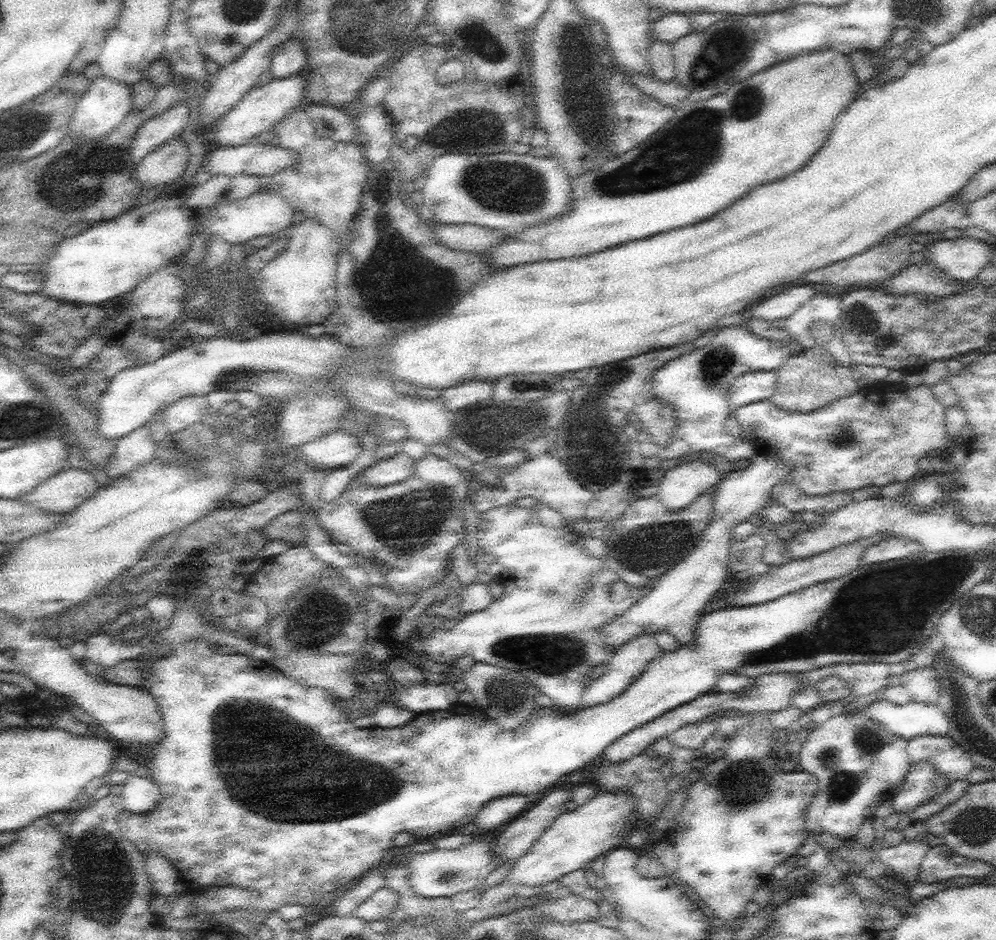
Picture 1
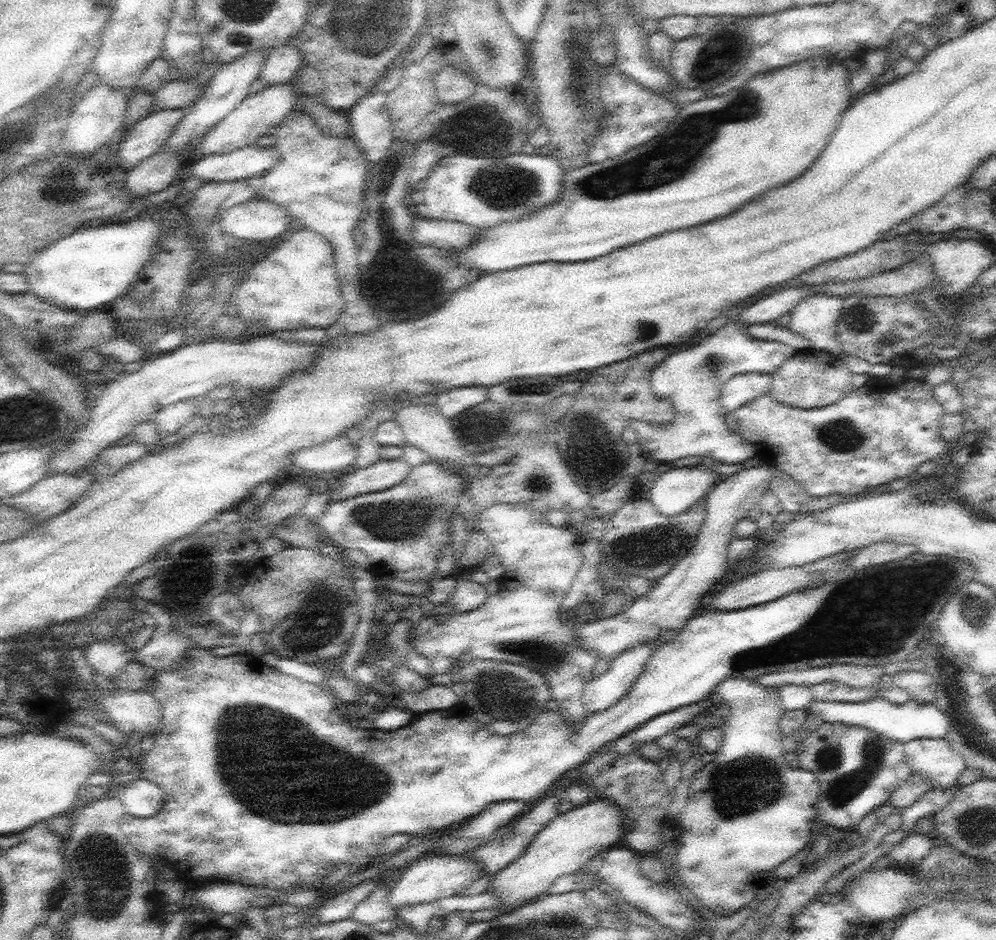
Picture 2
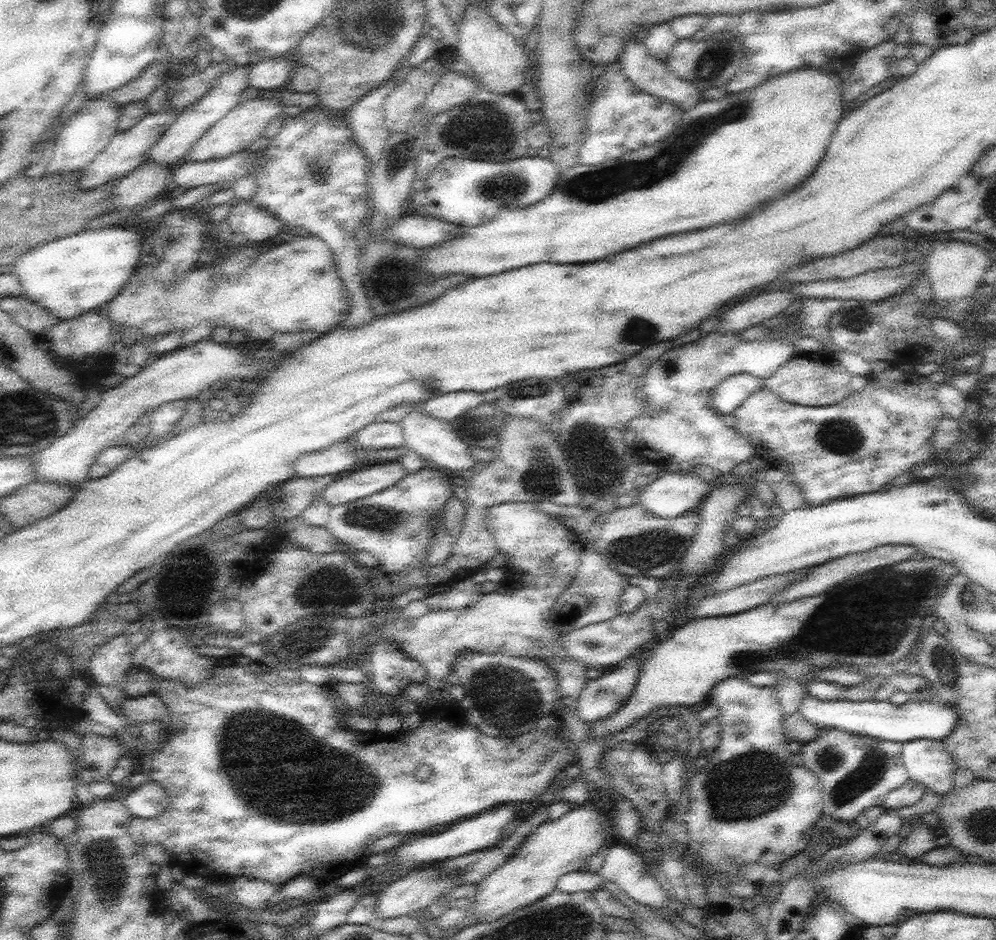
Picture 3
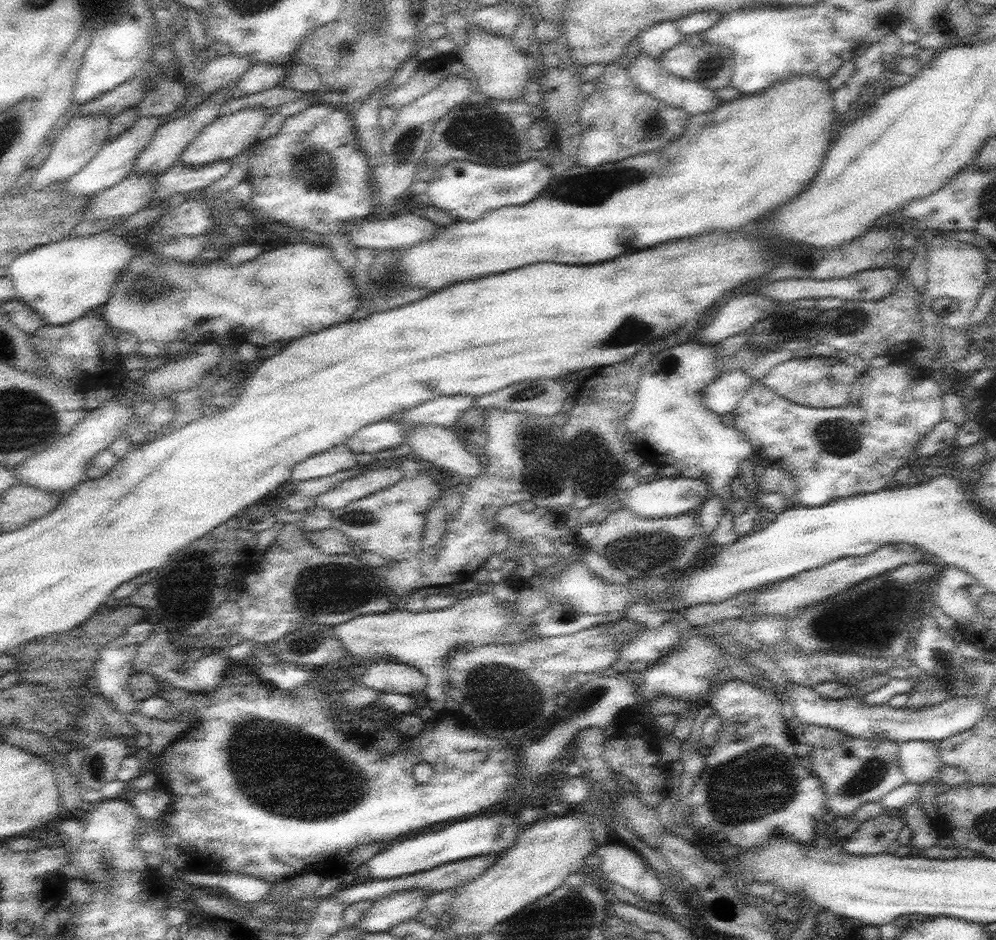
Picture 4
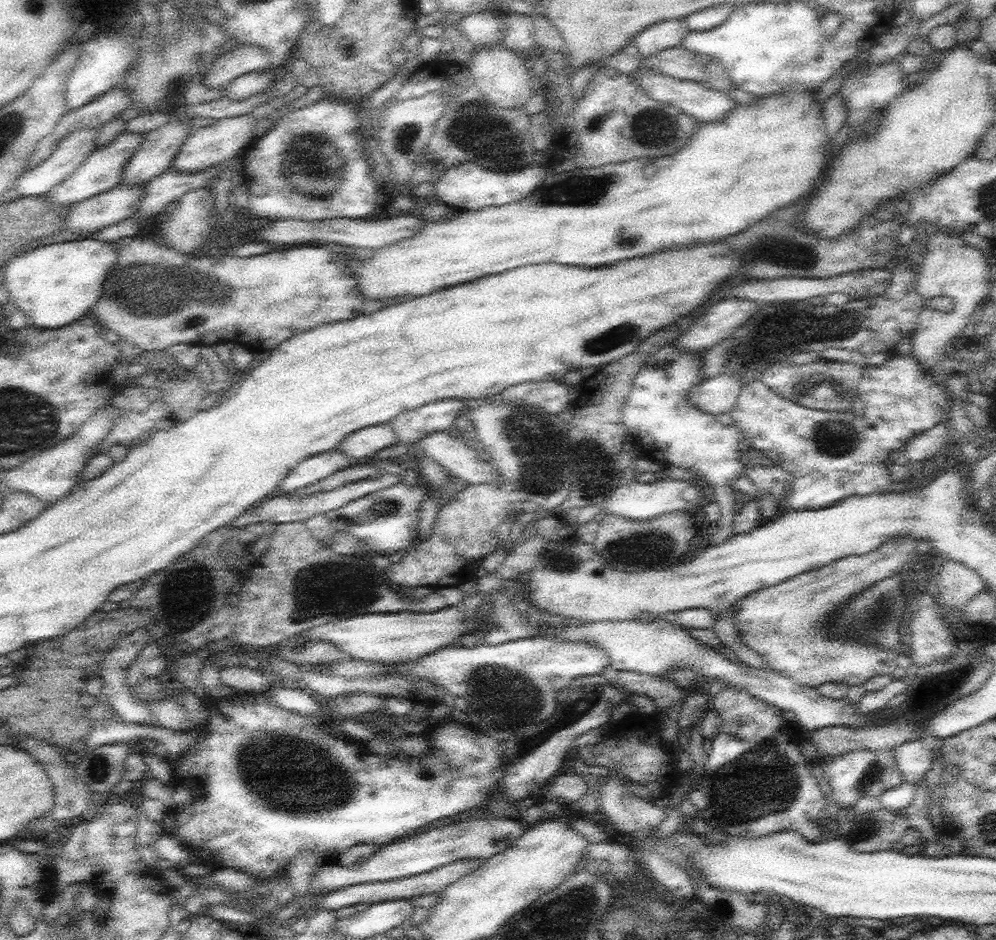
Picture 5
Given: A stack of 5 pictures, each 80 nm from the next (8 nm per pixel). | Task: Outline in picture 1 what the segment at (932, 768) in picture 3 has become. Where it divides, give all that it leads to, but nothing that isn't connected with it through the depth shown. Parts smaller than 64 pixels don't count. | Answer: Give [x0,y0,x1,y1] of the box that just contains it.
[907,734,975,784]

